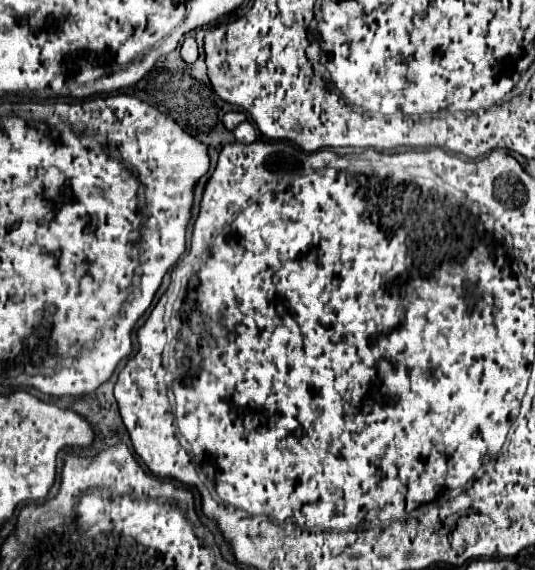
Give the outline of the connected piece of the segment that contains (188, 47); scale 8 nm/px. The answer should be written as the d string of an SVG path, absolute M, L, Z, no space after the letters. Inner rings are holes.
M185 38L185 42L181 44L181 58L187 62L187 64L193 64L197 60L199 52L197 52L197 42L195 38Z

